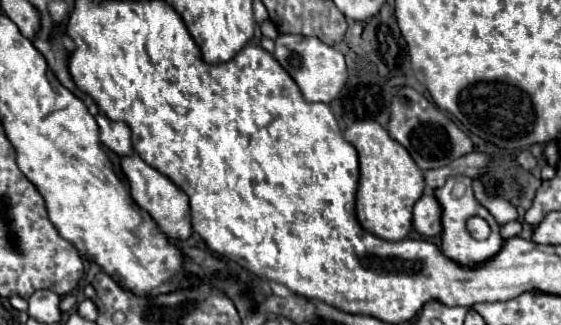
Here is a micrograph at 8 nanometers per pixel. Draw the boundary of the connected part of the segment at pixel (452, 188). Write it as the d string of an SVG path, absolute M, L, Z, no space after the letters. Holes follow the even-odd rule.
M452 176L452 178L448 178L442 188L436 188L436 190L434 190L434 196L436 196L436 200L438 200L440 208L442 208L442 252L444 252L448 258L452 258L454 262L458 262L458 264L462 264L462 266L474 266L474 264L480 264L480 262L492 258L492 256L500 250L500 246L502 246L504 240L500 238L498 222L490 216L490 212L488 212L484 206L480 206L480 204L474 200L472 180L470 180L468 176ZM474 214L476 214L476 216L482 216L482 218L490 224L490 228L492 228L490 236L488 236L486 240L482 240L482 242L474 240L474 238L466 232L466 218L470 218L470 216L474 216Z

